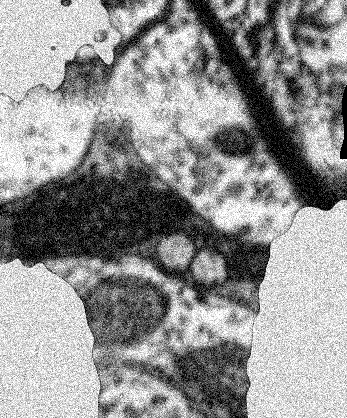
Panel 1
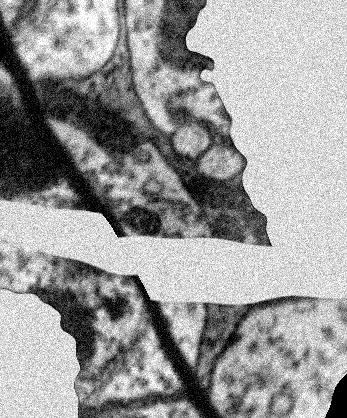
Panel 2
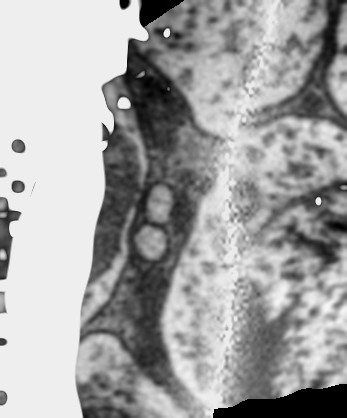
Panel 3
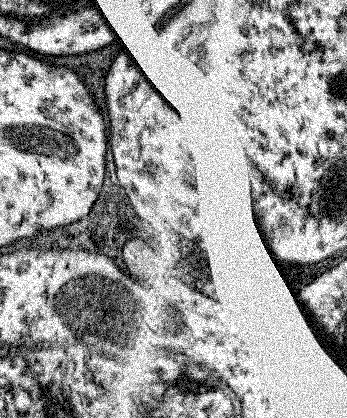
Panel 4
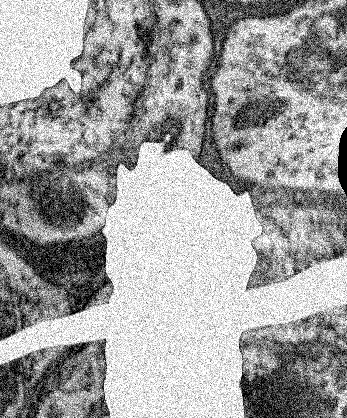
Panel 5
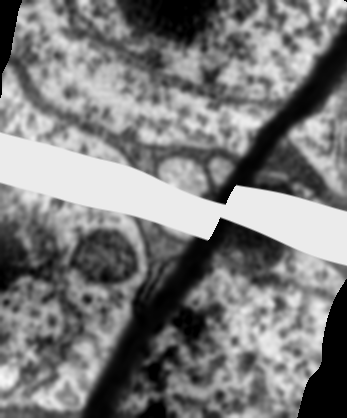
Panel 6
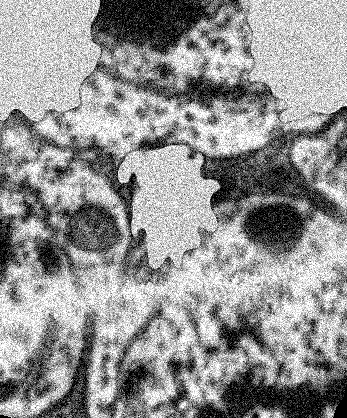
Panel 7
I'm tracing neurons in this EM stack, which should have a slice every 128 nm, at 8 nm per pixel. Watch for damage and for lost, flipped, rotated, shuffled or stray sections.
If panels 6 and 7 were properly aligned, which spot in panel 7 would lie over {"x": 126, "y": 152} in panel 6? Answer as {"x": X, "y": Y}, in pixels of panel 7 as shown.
{"x": 98, "y": 174}

